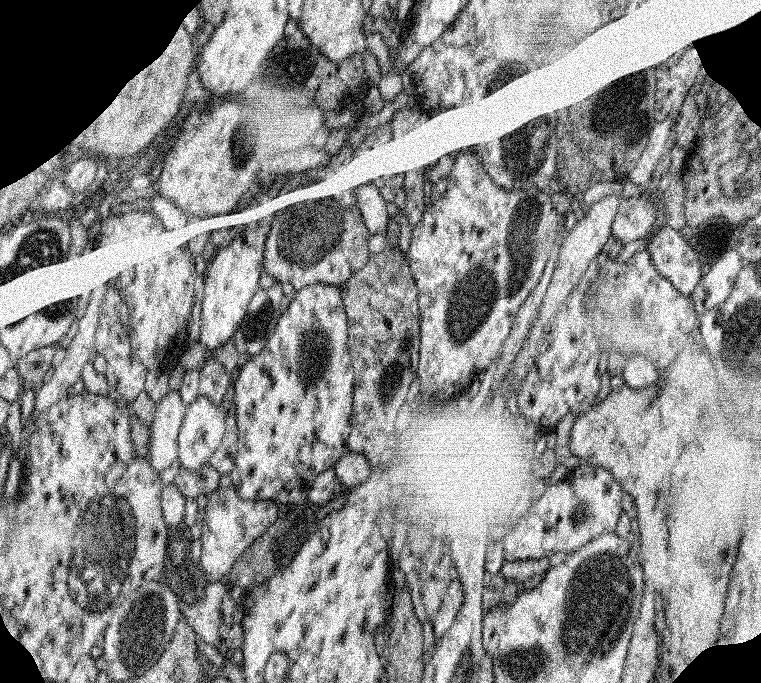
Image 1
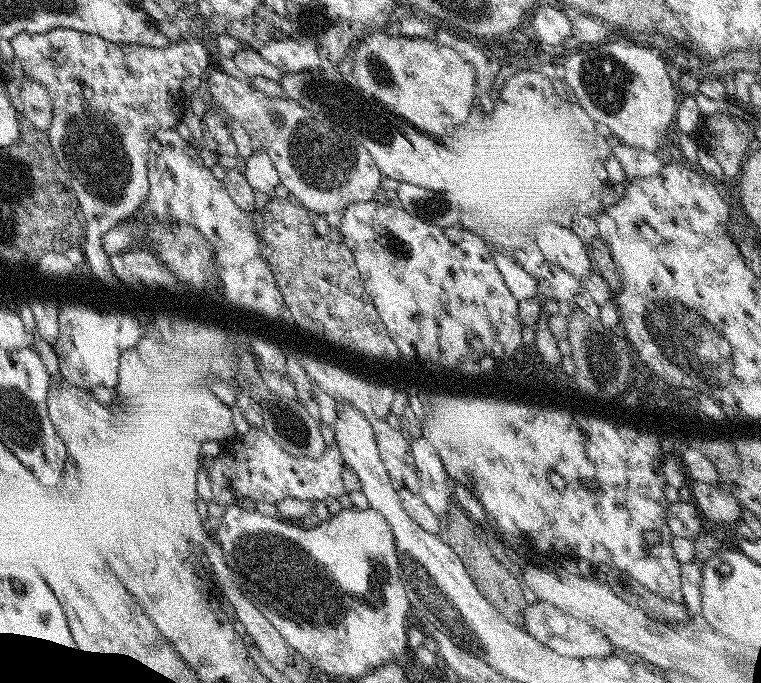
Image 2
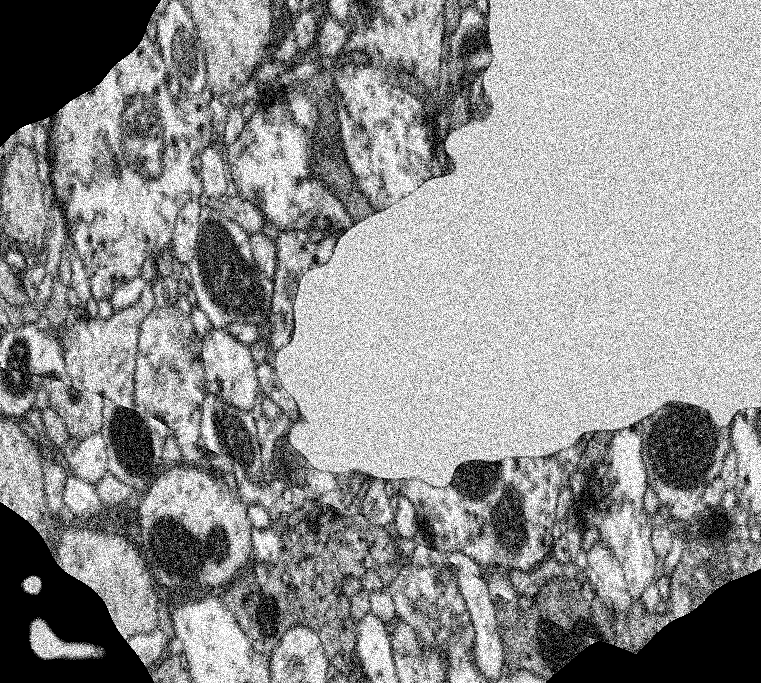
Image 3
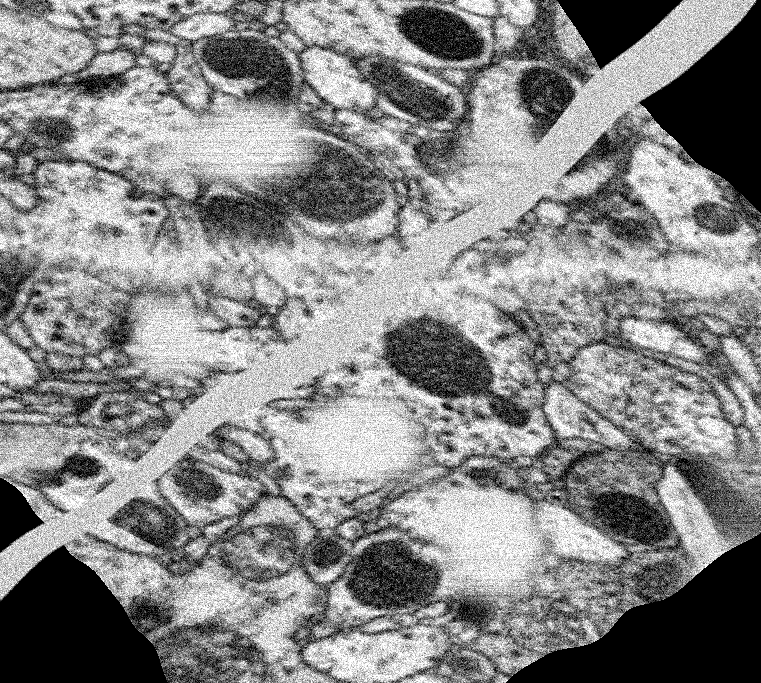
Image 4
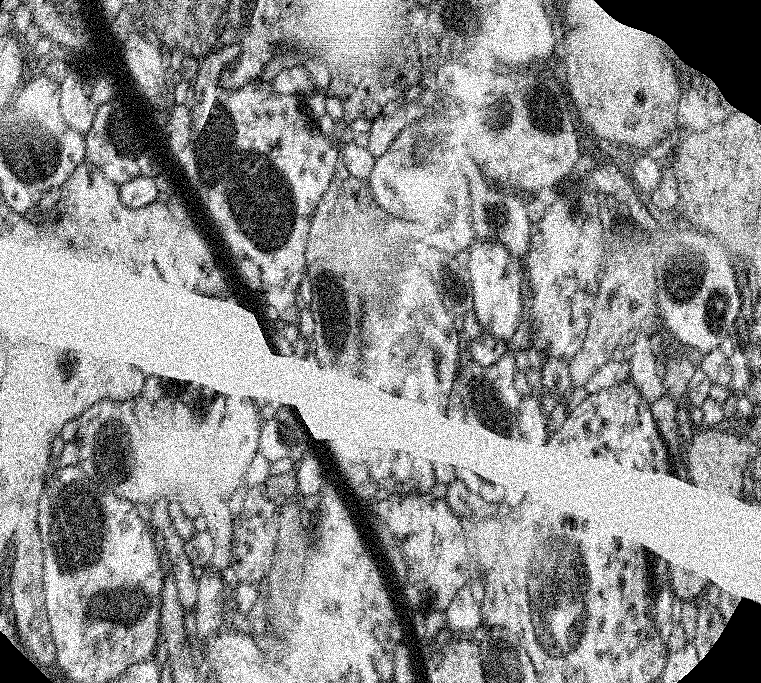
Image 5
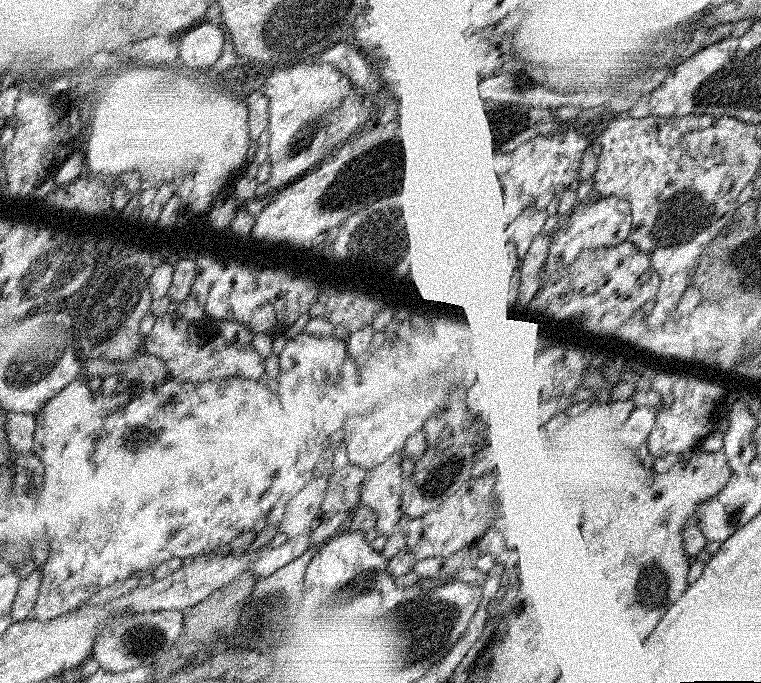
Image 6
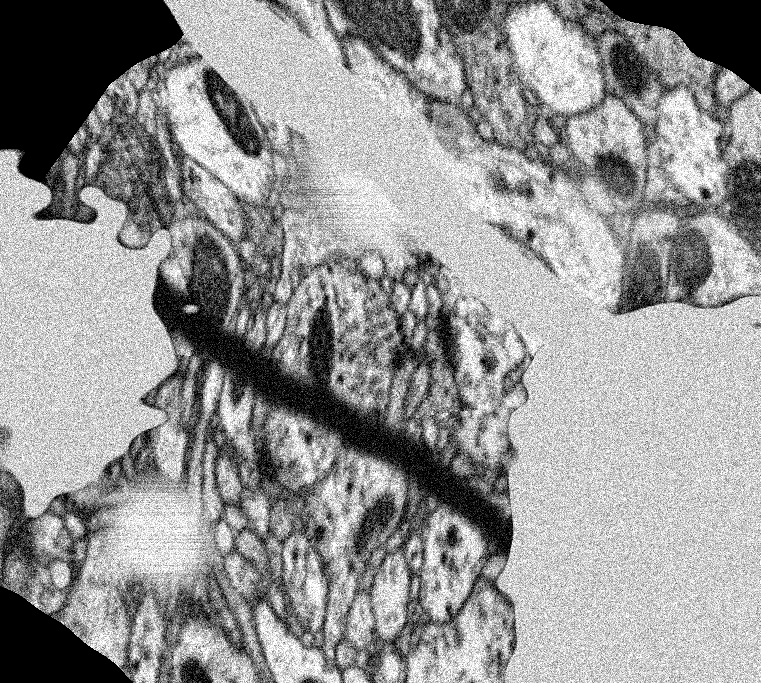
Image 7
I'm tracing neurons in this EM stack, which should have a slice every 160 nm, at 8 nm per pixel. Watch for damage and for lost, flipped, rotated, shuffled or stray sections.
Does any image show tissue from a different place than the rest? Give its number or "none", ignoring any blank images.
none

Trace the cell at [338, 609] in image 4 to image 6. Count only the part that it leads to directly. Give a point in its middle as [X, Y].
[680, 421]

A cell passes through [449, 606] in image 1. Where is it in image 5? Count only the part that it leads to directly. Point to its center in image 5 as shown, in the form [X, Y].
[212, 510]

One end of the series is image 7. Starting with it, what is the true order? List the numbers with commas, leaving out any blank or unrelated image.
7, 6, 2, 1, 5, 3, 4

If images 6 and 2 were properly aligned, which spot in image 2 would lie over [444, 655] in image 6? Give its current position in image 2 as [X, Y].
[259, 596]

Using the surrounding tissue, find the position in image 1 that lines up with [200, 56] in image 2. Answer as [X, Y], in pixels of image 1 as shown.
[379, 79]

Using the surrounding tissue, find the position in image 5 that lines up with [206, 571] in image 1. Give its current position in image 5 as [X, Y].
[450, 591]

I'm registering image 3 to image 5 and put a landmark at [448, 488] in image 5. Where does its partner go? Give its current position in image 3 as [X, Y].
[250, 226]

